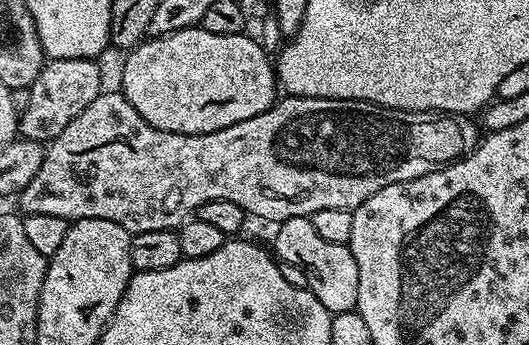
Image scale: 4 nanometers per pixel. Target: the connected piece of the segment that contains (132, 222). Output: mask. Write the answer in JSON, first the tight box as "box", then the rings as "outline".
{"box":[18,89,482,236],"outline":[[[104,89],[101,90],[98,97],[94,97],[94,101],[90,101],[90,105],[86,105],[86,109],[82,109],[82,113],[78,113],[78,117],[74,117],[74,121],[70,121],[70,125],[66,125],[66,129],[62,129],[62,133],[58,133],[56,139],[47,144],[42,169],[38,169],[38,173],[34,173],[30,185],[26,185],[18,192],[21,207],[19,210],[24,215],[50,213],[54,217],[62,217],[69,221],[77,219],[114,221],[114,225],[122,225],[122,229],[126,229],[129,235],[134,236],[138,233],[146,233],[150,229],[171,231],[179,228],[185,219],[195,216],[200,207],[206,205],[206,201],[225,199],[226,201],[234,201],[234,205],[238,205],[249,216],[257,215],[260,219],[273,219],[273,224],[279,225],[290,217],[298,217],[299,215],[311,217],[314,213],[318,213],[318,209],[352,211],[358,205],[362,205],[362,201],[374,197],[374,193],[378,193],[378,189],[386,189],[386,185],[409,183],[418,177],[426,177],[426,173],[440,171],[449,163],[456,162],[457,159],[463,159],[465,155],[472,152],[481,138],[482,131],[477,120],[466,115],[444,113],[439,117],[434,117],[433,112],[430,111],[399,111],[357,99],[311,99],[301,95],[277,98],[273,106],[268,111],[259,113],[258,117],[238,121],[238,125],[230,125],[221,131],[205,135],[183,135],[182,133],[154,129],[154,125],[146,122],[138,113],[138,109],[134,109],[134,105],[130,105],[130,101],[126,101],[124,94],[116,89],[113,91]]]}

